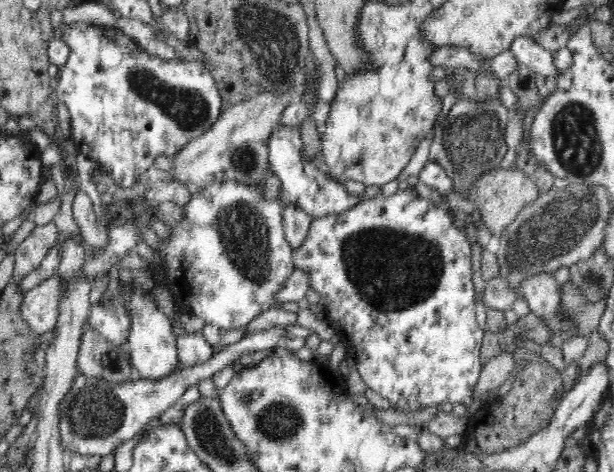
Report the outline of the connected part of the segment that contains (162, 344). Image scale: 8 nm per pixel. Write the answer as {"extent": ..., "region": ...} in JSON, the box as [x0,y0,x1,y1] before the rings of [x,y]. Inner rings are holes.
{"extent":[126,292,179,382],"region":[[[135,292],[130,308],[133,308],[133,324],[131,324],[126,350],[129,351],[130,360],[132,360],[134,376],[150,380],[150,382],[157,382],[159,379],[173,375],[179,358],[177,339],[173,334],[171,319],[161,309],[151,306],[147,299],[143,299],[140,292]]]}

